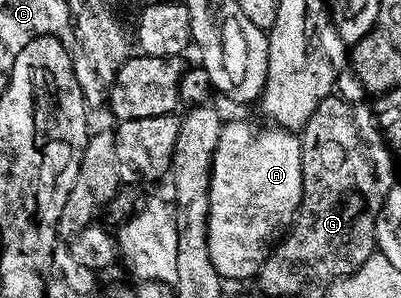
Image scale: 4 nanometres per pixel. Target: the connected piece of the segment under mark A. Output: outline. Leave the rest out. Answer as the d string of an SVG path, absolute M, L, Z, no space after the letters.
M237 119L234 123L226 122L221 129L219 145L213 158L213 172L209 178L209 252L215 269L221 275L222 280L249 279L256 276L258 270L265 263L266 257L272 248L276 247L285 238L285 232L293 226L297 217L297 210L301 208L301 194L303 193L303 173L301 172L301 140L292 130L276 125L264 125L256 127L253 123L244 123Z

